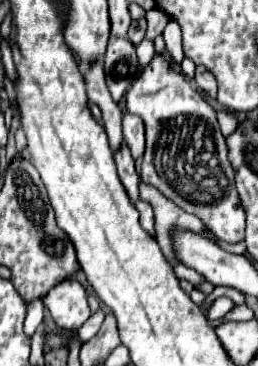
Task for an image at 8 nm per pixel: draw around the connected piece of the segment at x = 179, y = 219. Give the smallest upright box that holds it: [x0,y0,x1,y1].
[139,182,215,266]

